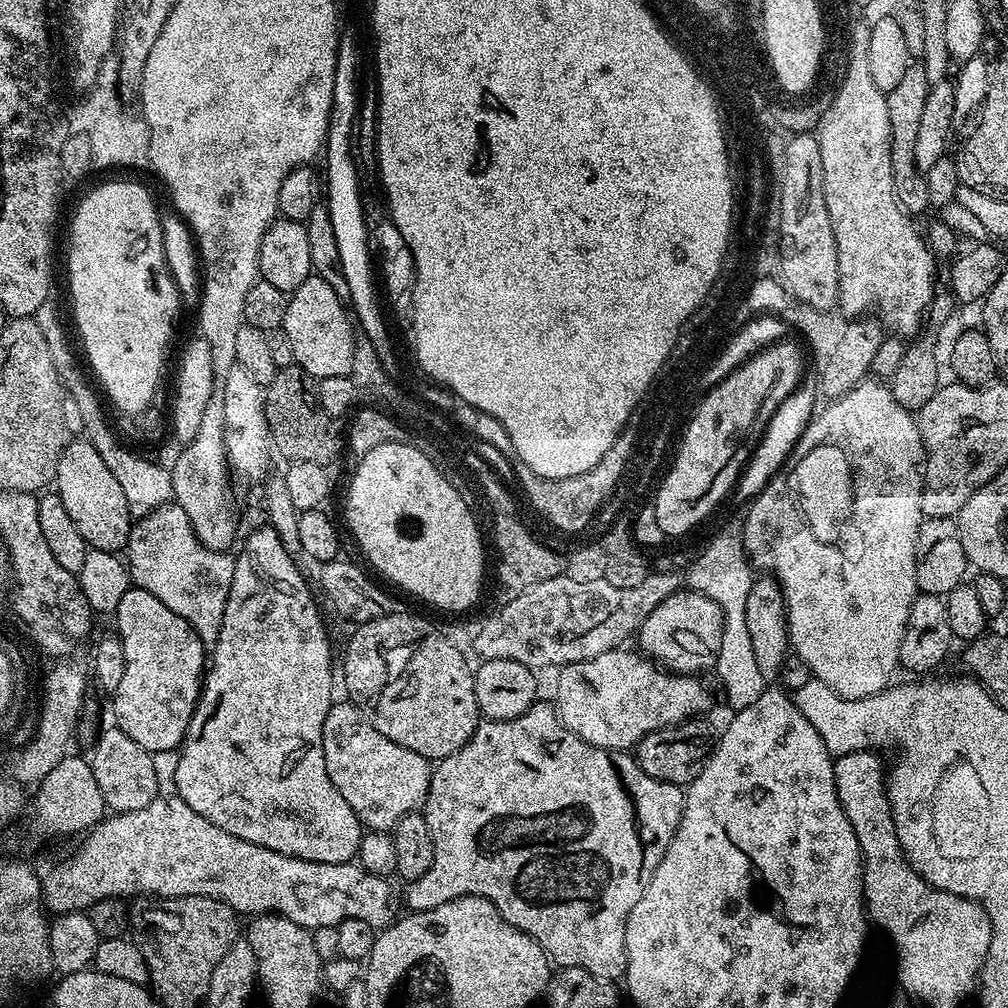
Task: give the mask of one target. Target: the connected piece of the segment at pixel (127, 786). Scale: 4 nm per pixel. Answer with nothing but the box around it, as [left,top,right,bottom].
[90,726,161,813]

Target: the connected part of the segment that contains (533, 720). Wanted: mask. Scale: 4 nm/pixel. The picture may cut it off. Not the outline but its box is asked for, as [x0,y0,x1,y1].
[408,702,685,982]

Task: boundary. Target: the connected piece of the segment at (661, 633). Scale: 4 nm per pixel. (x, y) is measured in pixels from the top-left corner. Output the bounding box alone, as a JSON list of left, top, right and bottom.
[638,591,724,676]

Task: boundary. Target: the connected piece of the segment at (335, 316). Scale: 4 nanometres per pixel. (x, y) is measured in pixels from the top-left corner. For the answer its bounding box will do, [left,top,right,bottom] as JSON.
[282,274,356,381]

